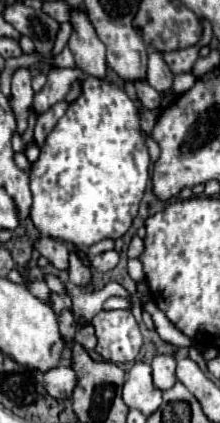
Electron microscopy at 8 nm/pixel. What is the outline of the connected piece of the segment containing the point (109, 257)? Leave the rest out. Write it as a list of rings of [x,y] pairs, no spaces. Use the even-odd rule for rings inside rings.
[[[109,250],[109,252],[103,252],[103,254],[95,256],[95,258],[91,258],[91,264],[93,264],[101,274],[107,272],[107,270],[113,270],[113,268],[117,266],[117,262],[119,262],[119,254],[117,254],[115,250]]]

